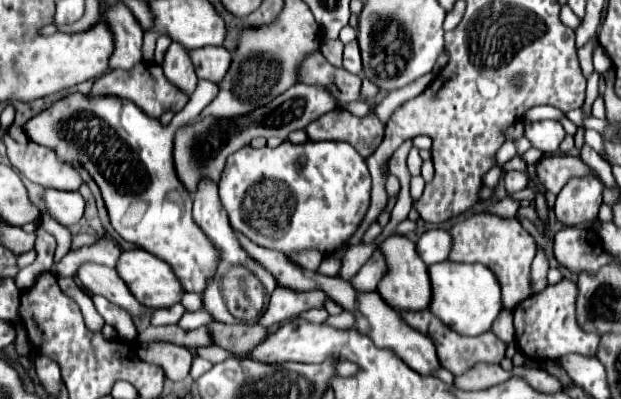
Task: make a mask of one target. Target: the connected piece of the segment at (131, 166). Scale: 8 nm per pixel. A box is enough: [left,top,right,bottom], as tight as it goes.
[23,81,219,293]

